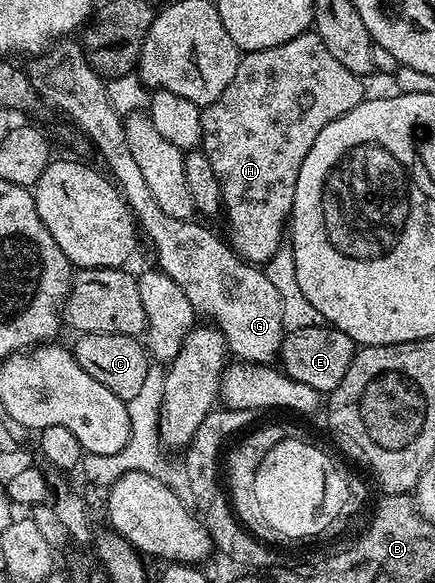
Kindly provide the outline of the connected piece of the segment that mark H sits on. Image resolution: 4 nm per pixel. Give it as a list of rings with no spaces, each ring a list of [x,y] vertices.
[[[309,31],[278,47],[244,53],[238,63],[238,71],[234,71],[234,79],[230,79],[230,87],[226,87],[214,103],[203,106],[202,148],[222,187],[222,217],[228,220],[228,229],[232,232],[230,244],[245,261],[266,263],[274,251],[280,249],[292,215],[302,159],[306,159],[310,147],[314,147],[314,139],[318,139],[318,131],[322,131],[326,123],[334,123],[334,119],[365,100],[366,92],[360,81],[363,81],[361,74],[342,67],[342,63],[330,55],[320,36]]]

